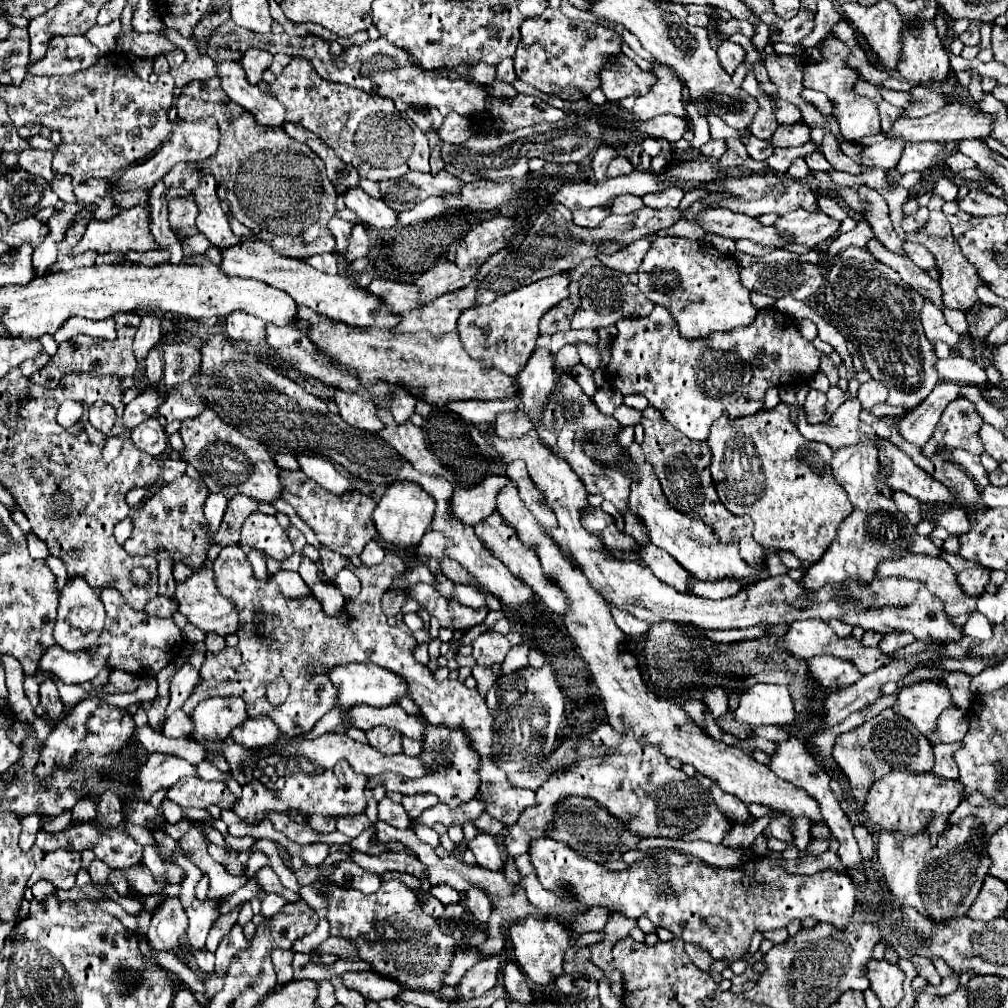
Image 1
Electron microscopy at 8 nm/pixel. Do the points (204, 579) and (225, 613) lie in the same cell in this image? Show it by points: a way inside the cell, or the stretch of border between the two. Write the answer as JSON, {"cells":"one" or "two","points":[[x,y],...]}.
{"cells":"one","points":[[217,604]]}

